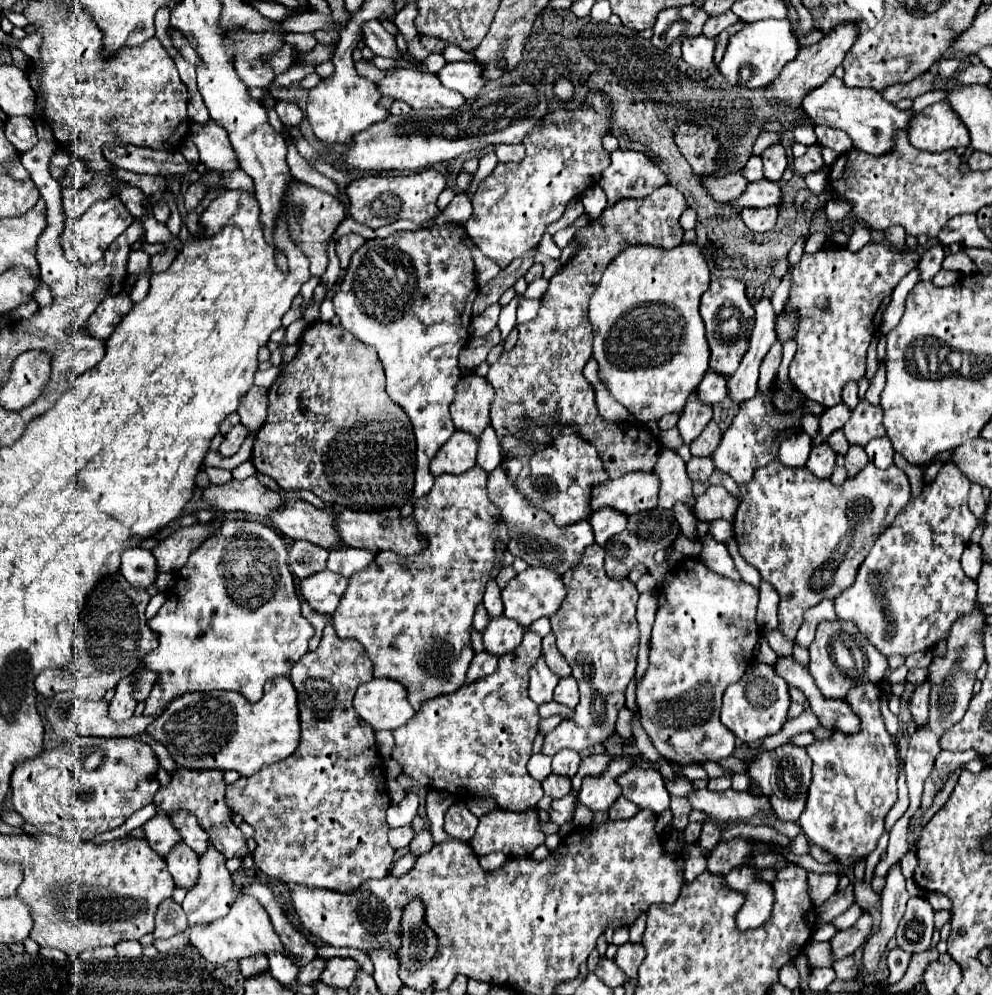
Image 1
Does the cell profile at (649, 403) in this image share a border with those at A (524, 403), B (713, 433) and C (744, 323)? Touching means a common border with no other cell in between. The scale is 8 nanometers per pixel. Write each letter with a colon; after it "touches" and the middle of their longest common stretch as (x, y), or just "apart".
A: touches (628, 246)
B: apart
C: touches (704, 323)

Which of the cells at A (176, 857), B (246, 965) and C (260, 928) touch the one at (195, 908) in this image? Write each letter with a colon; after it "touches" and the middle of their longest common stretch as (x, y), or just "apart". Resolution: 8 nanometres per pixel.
A: touches (198, 872)
B: apart
C: touches (216, 918)

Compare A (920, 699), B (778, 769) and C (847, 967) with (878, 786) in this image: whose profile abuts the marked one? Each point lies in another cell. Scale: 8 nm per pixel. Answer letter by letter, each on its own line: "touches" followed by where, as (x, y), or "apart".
A: apart
B: touches (809, 783)
C: apart

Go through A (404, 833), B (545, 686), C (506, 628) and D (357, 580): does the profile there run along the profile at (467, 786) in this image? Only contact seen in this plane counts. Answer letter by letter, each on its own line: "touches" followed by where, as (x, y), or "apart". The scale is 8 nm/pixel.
A: apart
B: touches (528, 682)
C: touches (516, 646)
D: touches (439, 695)

